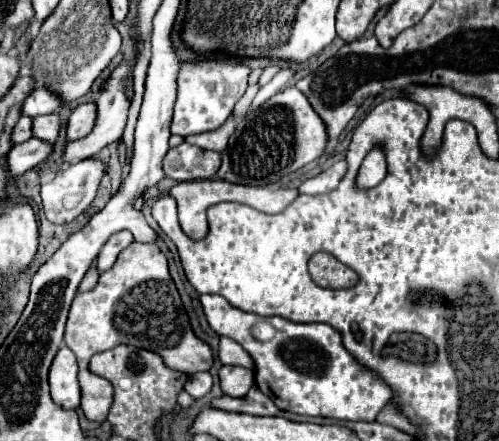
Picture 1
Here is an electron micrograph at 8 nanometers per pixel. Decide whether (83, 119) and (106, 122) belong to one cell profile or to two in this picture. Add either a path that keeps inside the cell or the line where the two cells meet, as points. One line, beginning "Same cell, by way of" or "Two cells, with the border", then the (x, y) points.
Two cells, with the border (68, 141), (79, 140), (80, 138), (86, 137), (88, 136), (88, 134), (92, 133), (97, 118), (97, 104), (95, 102)

